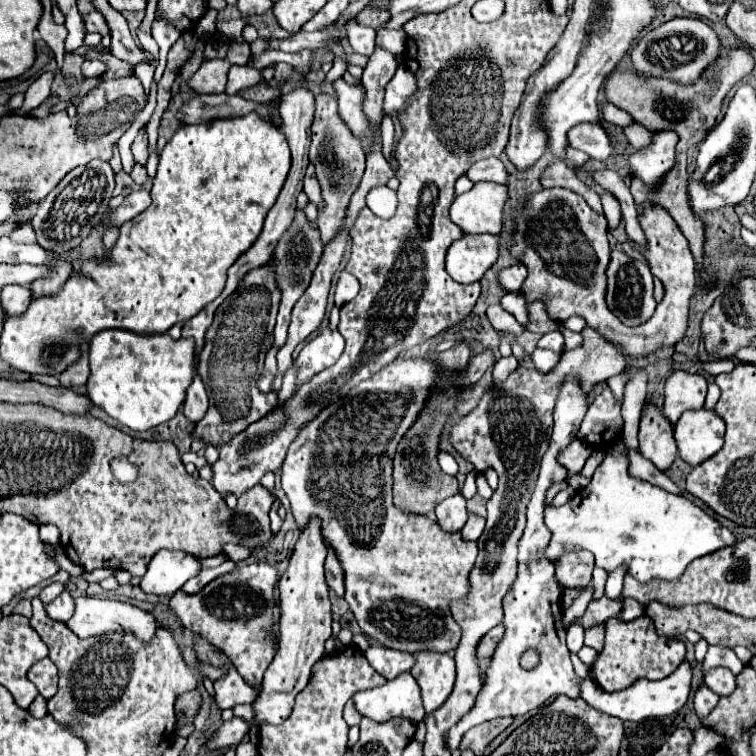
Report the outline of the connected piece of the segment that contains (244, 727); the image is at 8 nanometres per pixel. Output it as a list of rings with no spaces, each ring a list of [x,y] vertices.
[[[232,717],[230,721],[224,721],[212,735],[210,735],[210,749],[220,749],[220,747],[236,747],[242,737],[250,731],[250,723],[240,717]]]

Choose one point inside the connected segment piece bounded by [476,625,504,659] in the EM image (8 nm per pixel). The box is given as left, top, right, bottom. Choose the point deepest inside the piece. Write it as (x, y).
(488, 643)

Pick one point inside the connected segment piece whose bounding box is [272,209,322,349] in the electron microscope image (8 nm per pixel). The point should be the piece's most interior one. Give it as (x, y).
(297, 254)

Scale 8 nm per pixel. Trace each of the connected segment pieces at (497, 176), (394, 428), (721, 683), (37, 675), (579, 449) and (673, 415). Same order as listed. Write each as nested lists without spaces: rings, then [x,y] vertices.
[[[488,157],[482,161],[476,161],[468,173],[466,173],[474,183],[478,181],[494,181],[494,183],[506,183],[508,181],[508,171],[504,163],[498,157]]]
[[[398,357],[392,365],[384,367],[380,373],[372,375],[368,381],[360,383],[358,387],[354,387],[346,397],[342,397],[340,401],[332,403],[330,407],[326,407],[308,427],[304,427],[300,431],[300,435],[296,437],[296,441],[292,443],[292,447],[288,449],[288,455],[284,459],[282,465],[282,489],[286,491],[290,505],[292,505],[292,513],[296,517],[298,527],[302,529],[310,515],[318,515],[322,519],[322,531],[324,531],[324,543],[332,545],[342,561],[342,569],[344,569],[344,577],[346,577],[346,595],[344,599],[348,601],[360,629],[364,635],[372,637],[376,643],[390,647],[390,649],[398,649],[398,651],[406,651],[406,653],[418,653],[418,651],[438,651],[438,653],[448,653],[454,651],[456,645],[460,643],[460,625],[456,621],[452,621],[452,613],[448,609],[448,605],[452,601],[460,601],[464,597],[468,597],[468,573],[472,571],[472,565],[476,561],[476,553],[478,553],[478,543],[476,541],[466,541],[462,539],[460,531],[444,531],[436,521],[428,519],[428,517],[414,517],[410,513],[398,511],[392,505],[392,457],[396,453],[396,447],[400,443],[400,439],[404,437],[404,433],[408,431],[408,427],[414,423],[416,415],[420,413],[424,399],[428,397],[434,379],[438,377],[438,369],[436,369],[436,361],[434,359],[406,359],[406,357]]]
[[[714,667],[704,675],[704,685],[716,695],[730,695],[736,689],[736,677],[726,667]]]
[[[46,657],[38,663],[34,663],[28,671],[28,679],[38,687],[40,695],[50,699],[54,693],[56,693],[56,687],[58,687],[58,671],[54,667],[54,663]]]
[[[574,439],[574,441],[570,443],[570,447],[560,453],[558,461],[560,461],[570,473],[578,473],[590,453],[592,453],[592,447],[590,447],[588,443],[584,443],[584,441],[580,441],[580,439]]]
[[[674,371],[666,379],[664,407],[662,407],[666,419],[670,423],[676,423],[684,411],[704,407],[706,389],[708,389],[708,381],[704,375]]]

